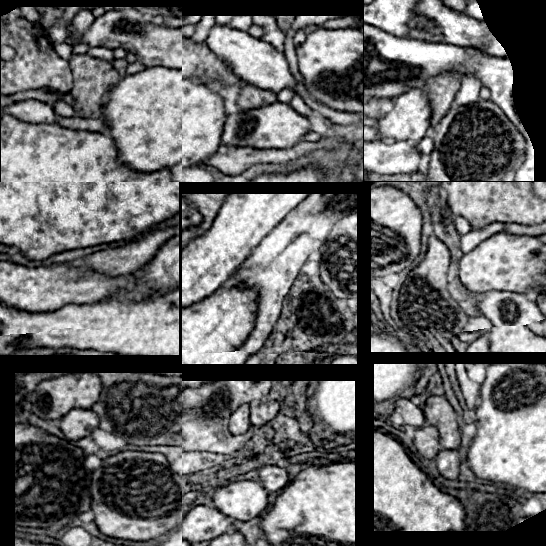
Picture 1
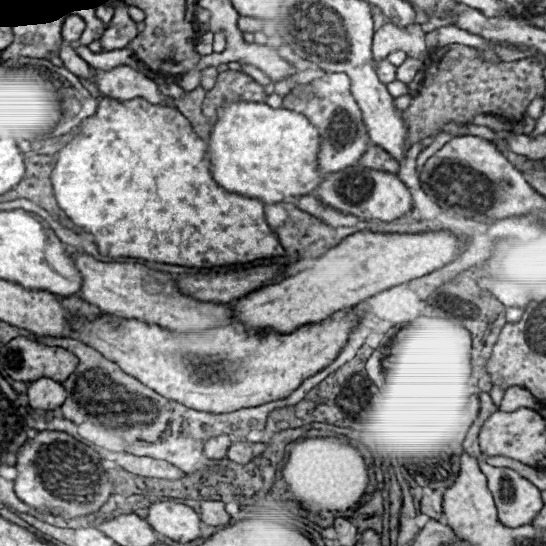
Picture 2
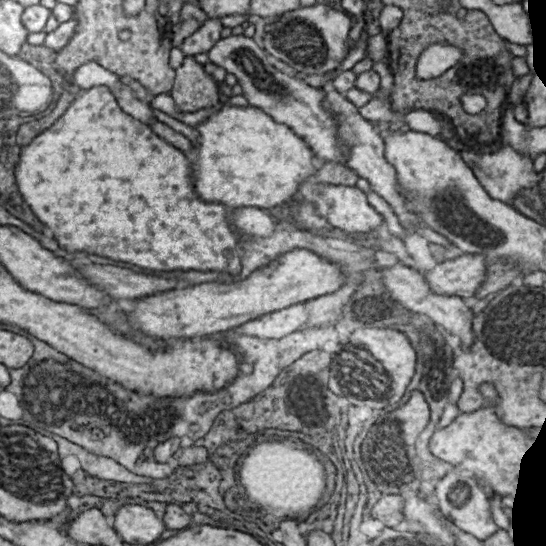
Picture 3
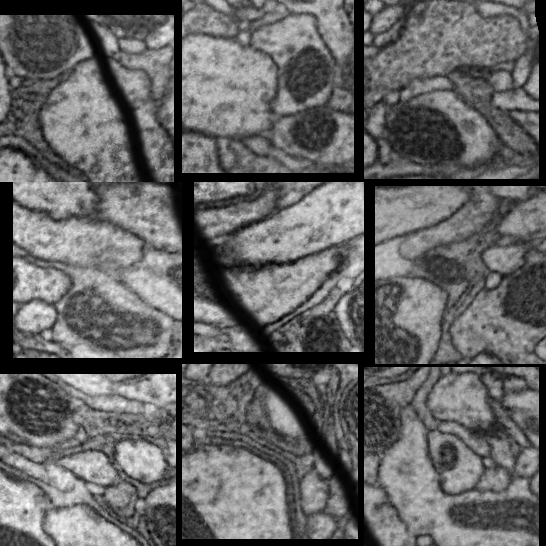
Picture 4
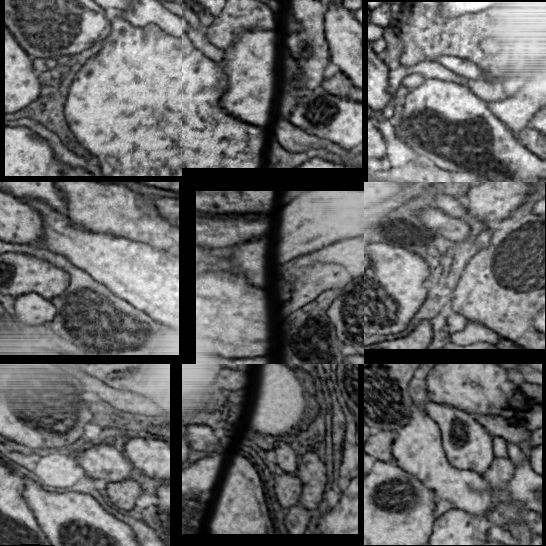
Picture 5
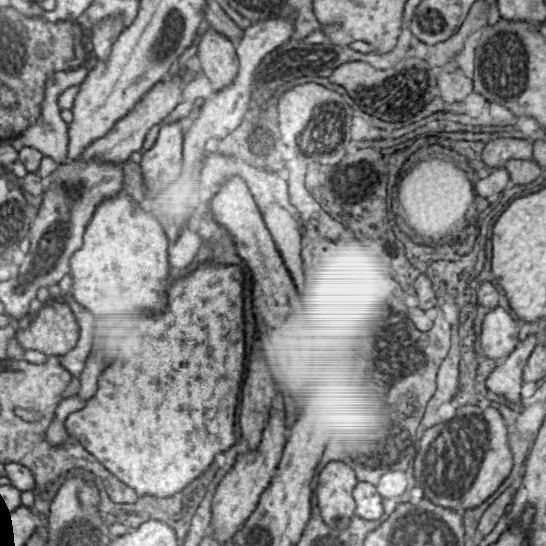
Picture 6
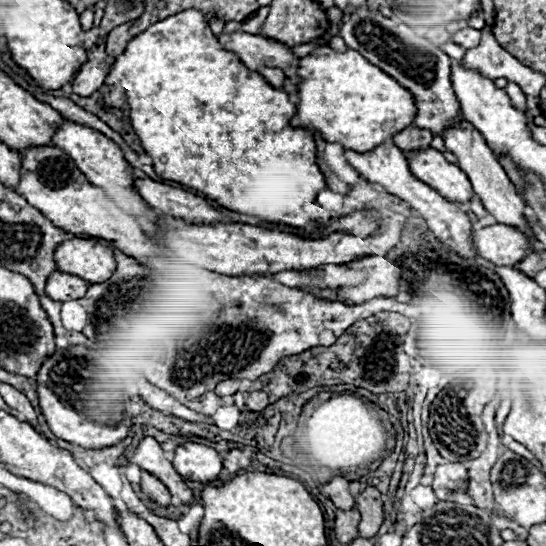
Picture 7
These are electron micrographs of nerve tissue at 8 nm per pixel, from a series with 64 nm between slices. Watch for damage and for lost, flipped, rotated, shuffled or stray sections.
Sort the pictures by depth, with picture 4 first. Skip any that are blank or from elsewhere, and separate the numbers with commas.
4, 2, 5, 1, 3, 6, 7

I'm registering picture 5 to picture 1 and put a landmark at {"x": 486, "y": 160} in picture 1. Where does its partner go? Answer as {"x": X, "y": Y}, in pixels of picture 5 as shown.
{"x": 537, "y": 273}

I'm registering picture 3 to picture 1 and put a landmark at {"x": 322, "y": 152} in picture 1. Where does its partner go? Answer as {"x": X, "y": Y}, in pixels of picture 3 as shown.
{"x": 373, "y": 248}

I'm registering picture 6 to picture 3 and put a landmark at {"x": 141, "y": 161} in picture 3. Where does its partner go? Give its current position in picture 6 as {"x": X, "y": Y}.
{"x": 135, "y": 377}

